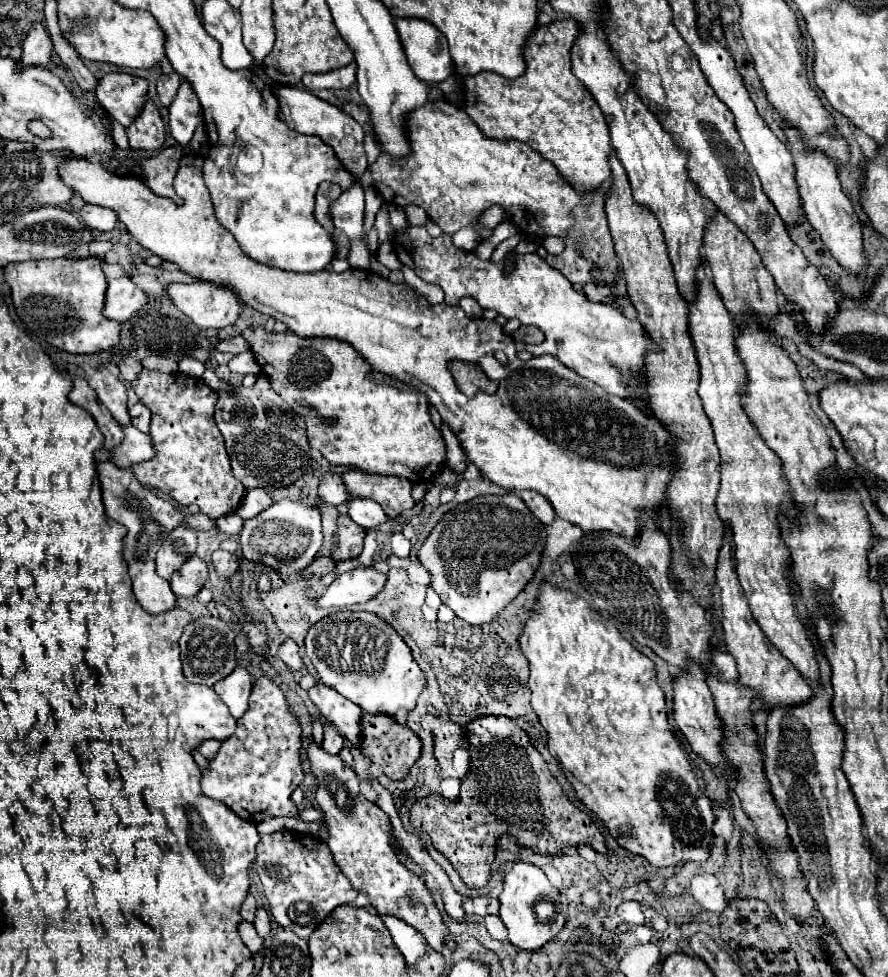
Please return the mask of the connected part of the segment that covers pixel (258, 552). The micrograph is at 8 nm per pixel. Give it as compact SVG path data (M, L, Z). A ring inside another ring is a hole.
M290 499L276 501L256 517L246 519L244 529L240 533L240 549L244 559L270 567L280 577L290 577L306 569L316 559L320 547L322 547L322 527L318 507L306 507Z

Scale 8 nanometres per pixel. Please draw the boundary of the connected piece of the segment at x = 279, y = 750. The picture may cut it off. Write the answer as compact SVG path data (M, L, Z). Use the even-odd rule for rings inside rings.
M262 677L254 683L250 705L238 721L234 735L222 741L218 755L210 761L210 771L202 773L202 791L210 799L228 805L238 817L254 821L268 811L268 817L292 817L298 807L290 795L300 785L300 725L288 711L284 693Z

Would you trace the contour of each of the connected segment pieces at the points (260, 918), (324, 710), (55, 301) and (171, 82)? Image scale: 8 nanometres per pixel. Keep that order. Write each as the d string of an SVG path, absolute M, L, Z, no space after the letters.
M258 905L258 907L256 907L256 917L254 917L252 925L254 925L254 929L256 929L256 933L258 933L260 937L266 937L266 935L270 933L270 923L268 923L268 913L266 913L266 911L262 909L262 905Z
M316 683L308 691L312 703L320 709L322 717L332 723L352 745L360 741L360 713L362 709L356 707L352 701L344 699L338 691L326 687L324 683Z
M62 257L12 263L4 269L4 279L12 289L16 315L24 325L68 353L98 353L120 343L120 323L102 315L106 297L106 277L100 257Z
M172 73L172 75L162 75L158 79L158 97L160 97L160 105L162 107L170 107L174 97L176 97L176 91L178 91L178 85L180 85L180 77L178 73Z

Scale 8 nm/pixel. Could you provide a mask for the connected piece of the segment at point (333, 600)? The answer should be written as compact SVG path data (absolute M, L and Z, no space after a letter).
M356 567L334 579L326 593L318 597L318 607L330 611L350 609L352 605L366 603L376 597L384 589L384 583L386 575L376 571L374 567Z

